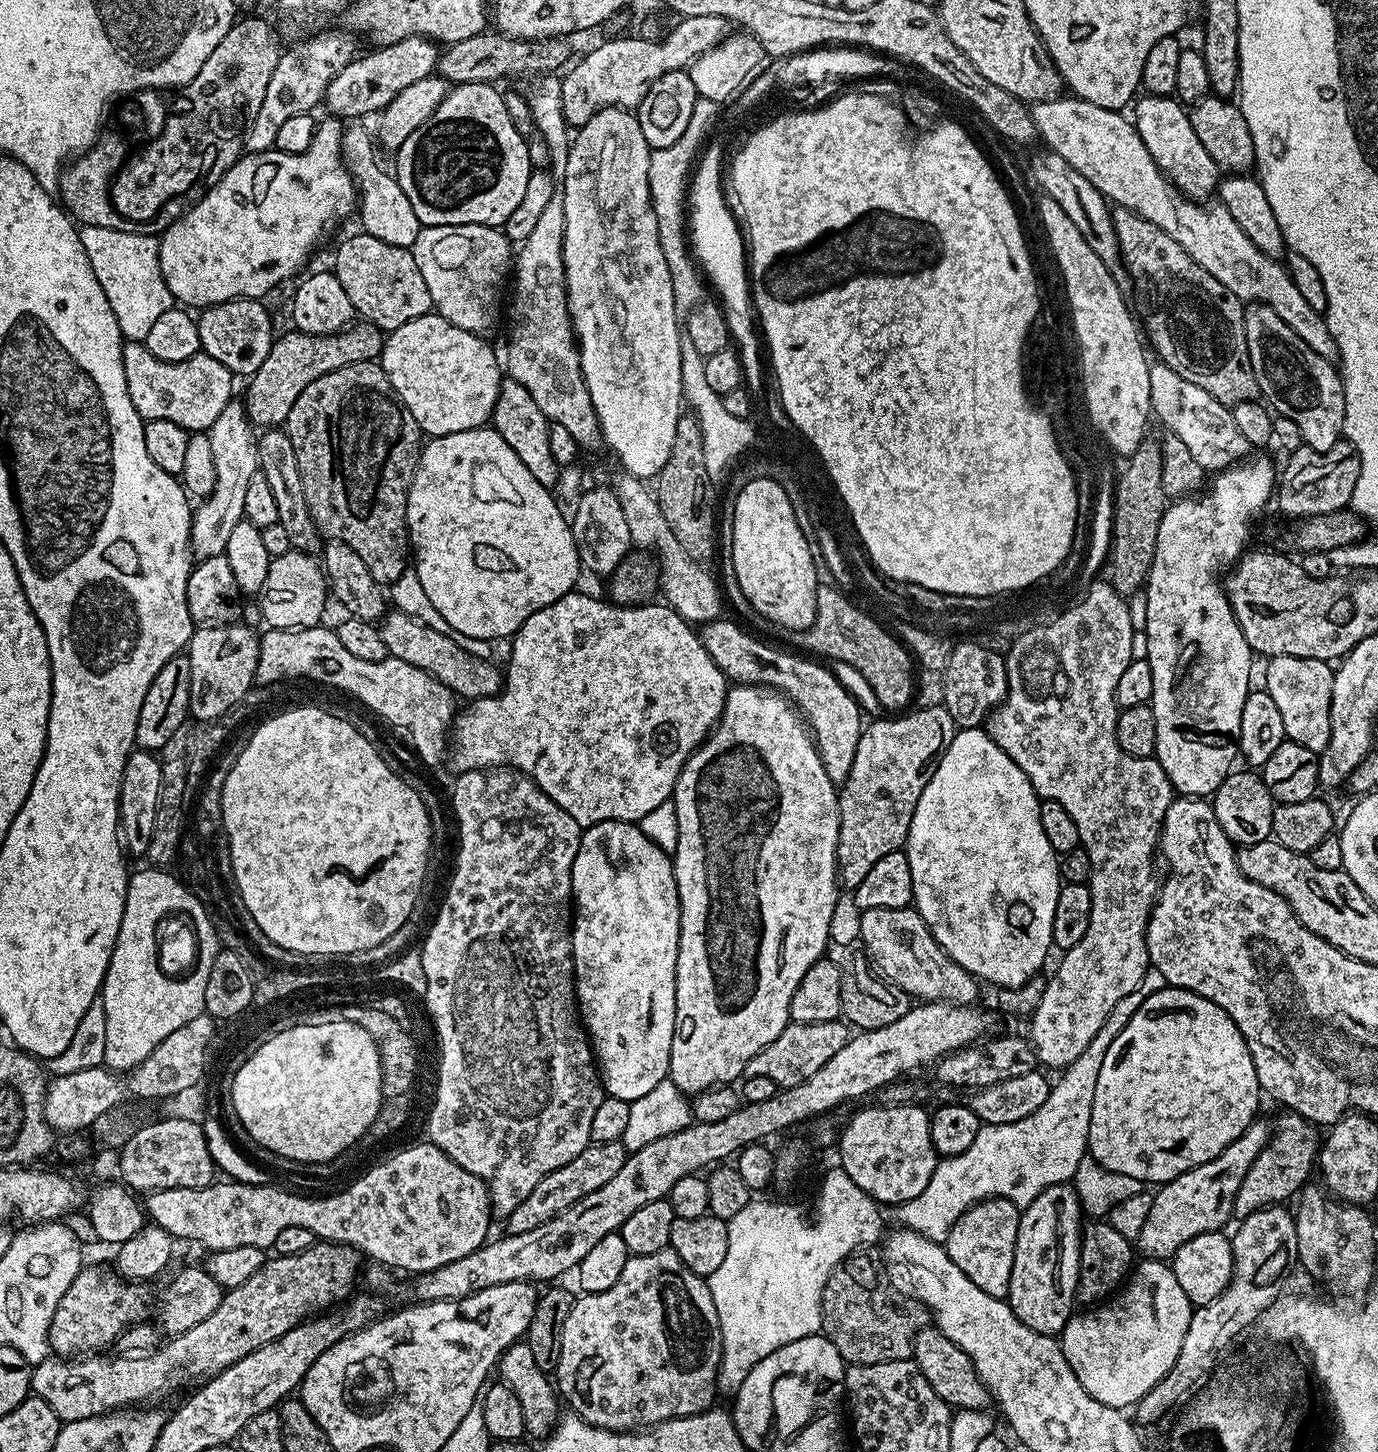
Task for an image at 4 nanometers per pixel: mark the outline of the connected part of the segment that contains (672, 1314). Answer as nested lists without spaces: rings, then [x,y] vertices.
[[[669,1246],[658,1250],[658,1254],[642,1254],[641,1256],[629,1255],[622,1275],[618,1282],[610,1286],[610,1290],[601,1292],[585,1292],[577,1295],[573,1302],[570,1314],[558,1331],[558,1364],[554,1371],[554,1384],[562,1397],[563,1403],[568,1404],[573,1413],[585,1420],[587,1424],[593,1424],[595,1428],[605,1428],[611,1432],[635,1432],[653,1428],[655,1424],[661,1424],[667,1420],[677,1420],[693,1416],[699,1412],[707,1412],[717,1403],[716,1371],[722,1358],[722,1334],[718,1322],[718,1310],[714,1310],[714,1298],[710,1298],[710,1290],[705,1277],[694,1274],[678,1258],[678,1254]]]

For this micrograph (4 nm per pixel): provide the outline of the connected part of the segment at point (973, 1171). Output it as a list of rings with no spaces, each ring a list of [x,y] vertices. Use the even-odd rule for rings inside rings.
[[[1149,967],[1136,990],[1126,994],[1126,998],[1120,999],[1118,1006],[1114,1006],[1114,1010],[1110,1010],[1106,1022],[1102,1022],[1102,1030],[1098,1030],[1098,1034],[1094,1034],[1094,1042],[1090,1042],[1090,1046],[1086,1046],[1086,1050],[1082,1050],[1082,1054],[1074,1063],[1063,1069],[1061,1076],[1064,1077],[1057,1084],[1055,1081],[1049,1087],[1046,1102],[1042,1102],[1042,1106],[1038,1106],[1038,1110],[1034,1110],[1034,1114],[1030,1114],[1018,1122],[981,1126],[974,1142],[970,1142],[970,1146],[966,1146],[966,1150],[962,1150],[962,1154],[945,1156],[937,1163],[930,1182],[926,1182],[926,1190],[922,1190],[922,1194],[918,1194],[918,1198],[910,1198],[910,1202],[901,1204],[895,1209],[896,1216],[900,1219],[897,1221],[903,1227],[930,1238],[936,1244],[947,1245],[948,1235],[954,1222],[958,1222],[961,1214],[973,1204],[979,1204],[980,1201],[989,1198],[999,1198],[1008,1200],[1023,1210],[1051,1184],[1069,1183],[1075,1177],[1080,1163],[1086,1158],[1090,1110],[1094,1106],[1094,1086],[1098,1086],[1098,1070],[1102,1070],[1102,1058],[1116,1033],[1124,1029],[1126,1022],[1130,1022],[1130,1018],[1138,1010],[1138,1006],[1142,1006],[1144,997],[1162,990],[1165,986],[1162,970]]]

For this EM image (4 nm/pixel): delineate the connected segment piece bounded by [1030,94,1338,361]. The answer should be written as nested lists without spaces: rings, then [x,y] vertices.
[[[1064,94],[1059,99],[1033,103],[1030,113],[1037,137],[1041,141],[1044,139],[1051,151],[1062,154],[1078,174],[1094,182],[1109,202],[1129,208],[1142,219],[1166,230],[1166,234],[1170,234],[1170,238],[1174,238],[1198,266],[1214,274],[1214,278],[1218,278],[1218,282],[1239,300],[1270,306],[1270,310],[1274,310],[1274,314],[1278,314],[1278,318],[1282,318],[1282,322],[1286,322],[1286,326],[1314,350],[1314,354],[1322,354],[1322,358],[1330,361],[1337,359],[1336,343],[1324,321],[1324,314],[1314,310],[1314,306],[1298,294],[1298,286],[1294,286],[1287,267],[1279,259],[1262,254],[1223,206],[1204,208],[1208,206],[1187,199],[1183,192],[1179,192],[1160,171],[1154,158],[1150,158],[1150,150],[1146,150],[1142,138],[1136,133],[1135,123],[1129,117],[1127,120],[1123,111],[1094,106],[1094,102]]]

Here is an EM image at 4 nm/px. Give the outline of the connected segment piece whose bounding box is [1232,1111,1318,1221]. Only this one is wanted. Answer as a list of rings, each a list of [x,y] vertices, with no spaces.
[[[1285,1111],[1284,1116],[1274,1120],[1272,1136],[1267,1146],[1254,1158],[1254,1166],[1246,1170],[1246,1178],[1242,1178],[1242,1186],[1238,1186],[1238,1194],[1234,1202],[1233,1217],[1237,1221],[1246,1219],[1259,1208],[1271,1208],[1283,1205],[1297,1195],[1305,1184],[1309,1183],[1311,1172],[1318,1160],[1317,1129],[1308,1120],[1303,1120],[1297,1112]]]

